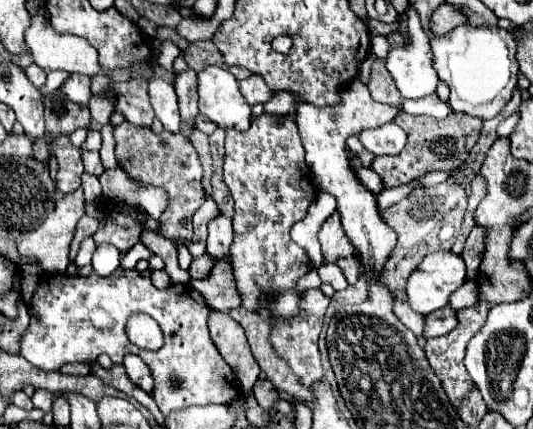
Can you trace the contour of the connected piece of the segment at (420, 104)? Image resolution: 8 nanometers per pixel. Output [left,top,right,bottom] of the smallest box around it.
[403,93,453,119]

